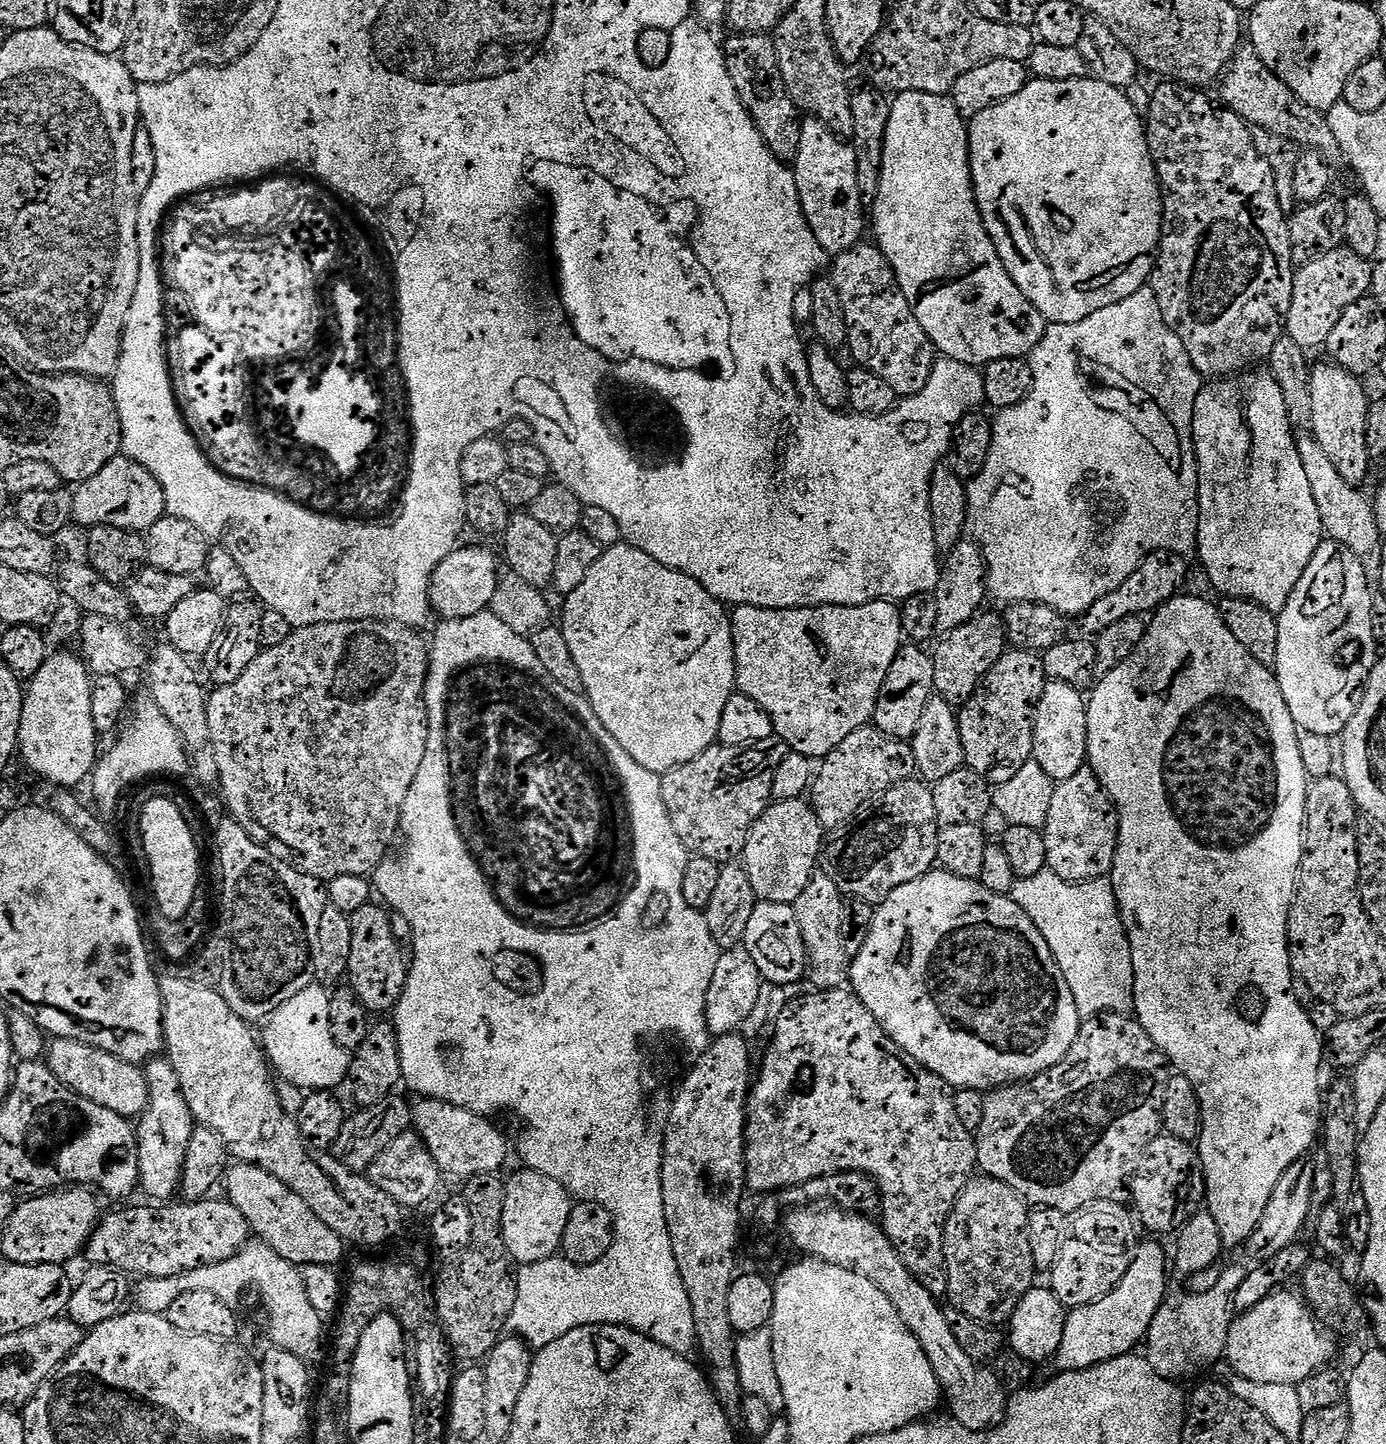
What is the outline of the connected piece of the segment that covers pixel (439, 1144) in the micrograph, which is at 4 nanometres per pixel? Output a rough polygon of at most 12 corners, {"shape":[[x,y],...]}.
{"shape":[[424,1098],[415,1131],[445,1177],[484,1178],[508,1156],[489,1117]]}

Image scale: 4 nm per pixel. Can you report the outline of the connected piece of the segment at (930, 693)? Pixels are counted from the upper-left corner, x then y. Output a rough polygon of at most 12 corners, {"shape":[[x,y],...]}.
{"shape":[[905,643],[882,682],[874,726],[911,741],[934,699],[934,662]]}

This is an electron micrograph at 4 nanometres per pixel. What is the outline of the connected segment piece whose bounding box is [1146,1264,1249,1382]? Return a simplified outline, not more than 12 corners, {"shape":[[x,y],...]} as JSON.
{"shape":[[1232,1264],[1205,1292],[1169,1291],[1146,1337],[1162,1378],[1188,1380],[1225,1359]]}

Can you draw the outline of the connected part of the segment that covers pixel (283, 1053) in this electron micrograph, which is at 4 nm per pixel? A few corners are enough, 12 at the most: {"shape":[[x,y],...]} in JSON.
{"shape":[[314,982],[272,1012],[260,1040],[283,1082],[330,1092],[349,1066]]}

